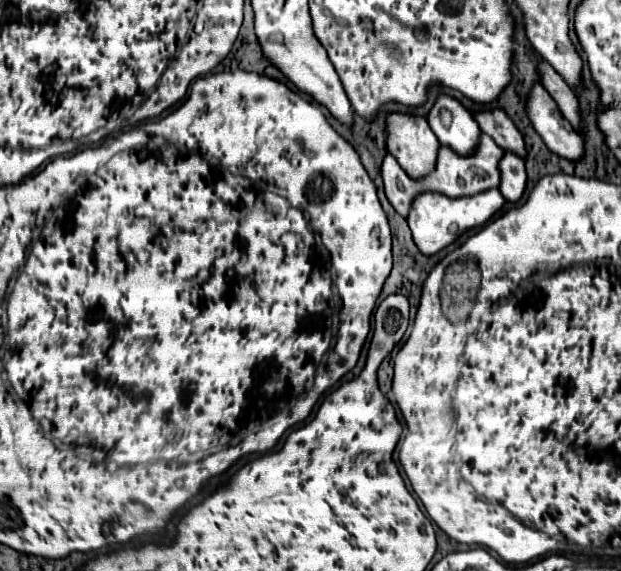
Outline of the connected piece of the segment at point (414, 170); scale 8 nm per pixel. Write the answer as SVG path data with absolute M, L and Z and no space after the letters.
M392 113L388 117L388 153L412 177L422 179L436 167L440 141L426 119Z

